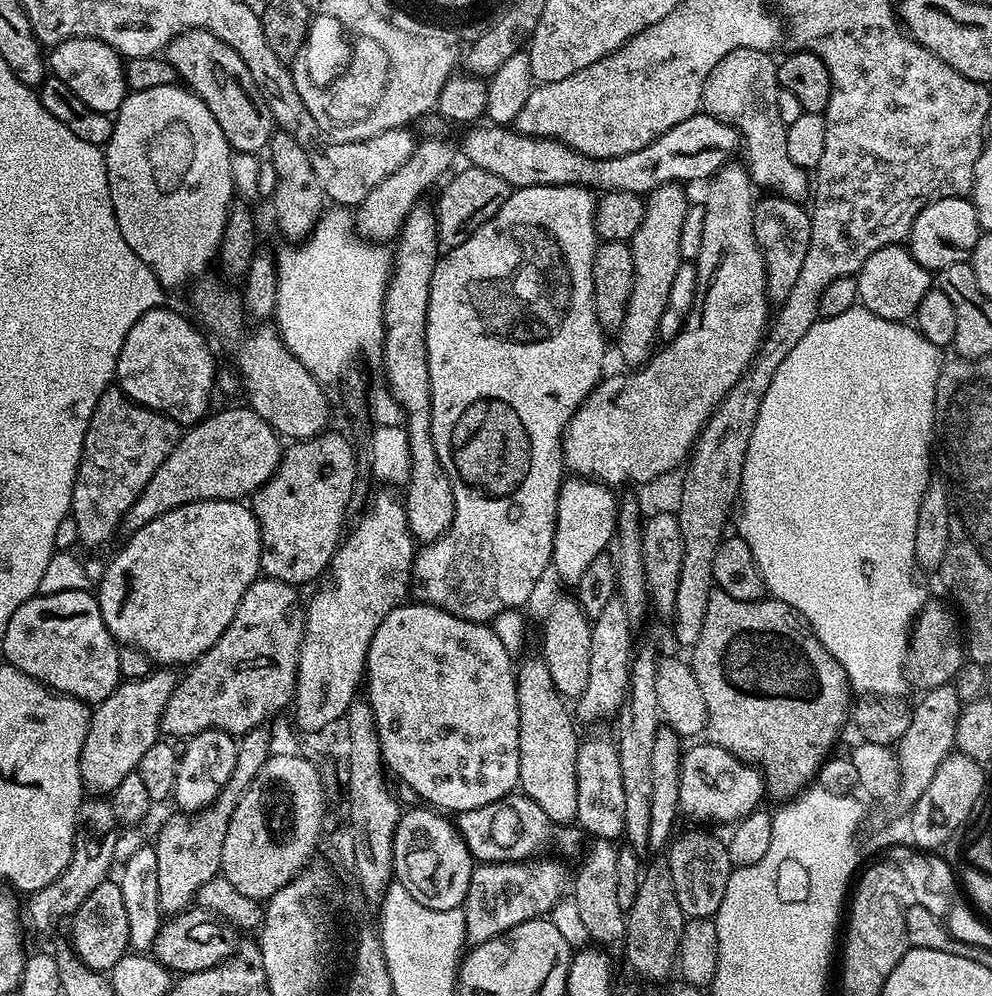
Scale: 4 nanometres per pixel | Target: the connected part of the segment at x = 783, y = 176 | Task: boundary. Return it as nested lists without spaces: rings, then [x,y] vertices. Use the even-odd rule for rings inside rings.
[[[738,48],[722,58],[715,68],[711,70],[703,86],[702,103],[703,111],[710,116],[717,117],[724,123],[731,122],[732,126],[742,135],[745,149],[748,148],[746,164],[749,176],[755,187],[764,188],[763,191],[786,197],[796,203],[803,203],[804,198],[810,194],[809,173],[790,161],[786,147],[787,124],[782,122],[778,111],[778,94],[781,86],[777,82],[775,59],[765,50],[756,48]]]

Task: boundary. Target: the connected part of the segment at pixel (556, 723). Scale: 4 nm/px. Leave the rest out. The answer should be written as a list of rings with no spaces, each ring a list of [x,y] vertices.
[[[535,654],[515,669],[518,698],[518,788],[557,826],[568,826],[578,814],[576,755],[580,740],[573,713],[550,678],[543,655]]]

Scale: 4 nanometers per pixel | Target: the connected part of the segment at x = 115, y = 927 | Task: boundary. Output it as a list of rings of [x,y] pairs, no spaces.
[[[115,879],[103,880],[86,897],[86,902],[78,906],[78,910],[70,917],[72,937],[70,943],[77,958],[94,972],[107,974],[111,972],[118,958],[129,955],[128,939],[130,925],[126,923],[126,906],[122,902],[122,890]]]

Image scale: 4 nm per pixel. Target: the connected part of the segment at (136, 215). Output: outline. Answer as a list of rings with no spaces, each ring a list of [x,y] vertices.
[[[176,84],[129,92],[114,114],[112,133],[103,150],[110,202],[114,206],[118,230],[122,230],[122,238],[126,238],[126,246],[150,266],[161,288],[171,290],[182,287],[187,280],[195,281],[201,275],[199,272],[217,259],[228,210],[234,203],[234,153],[206,102],[187,87]]]

